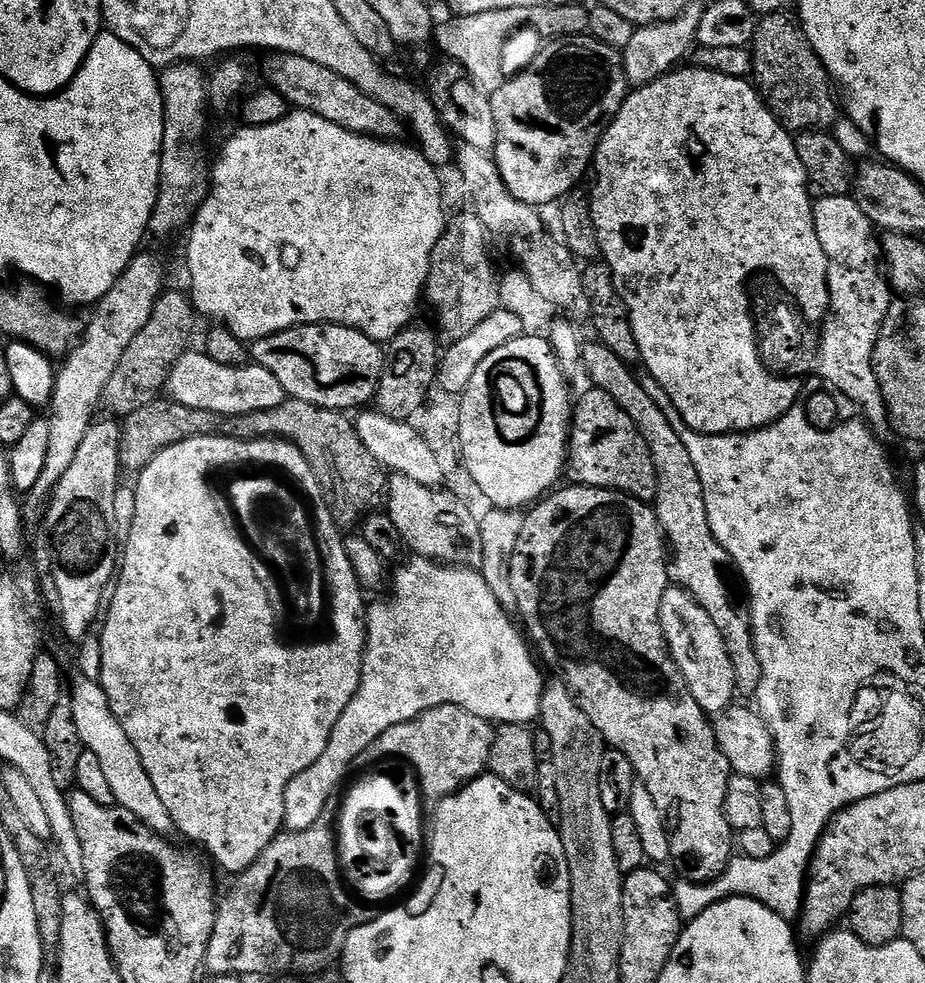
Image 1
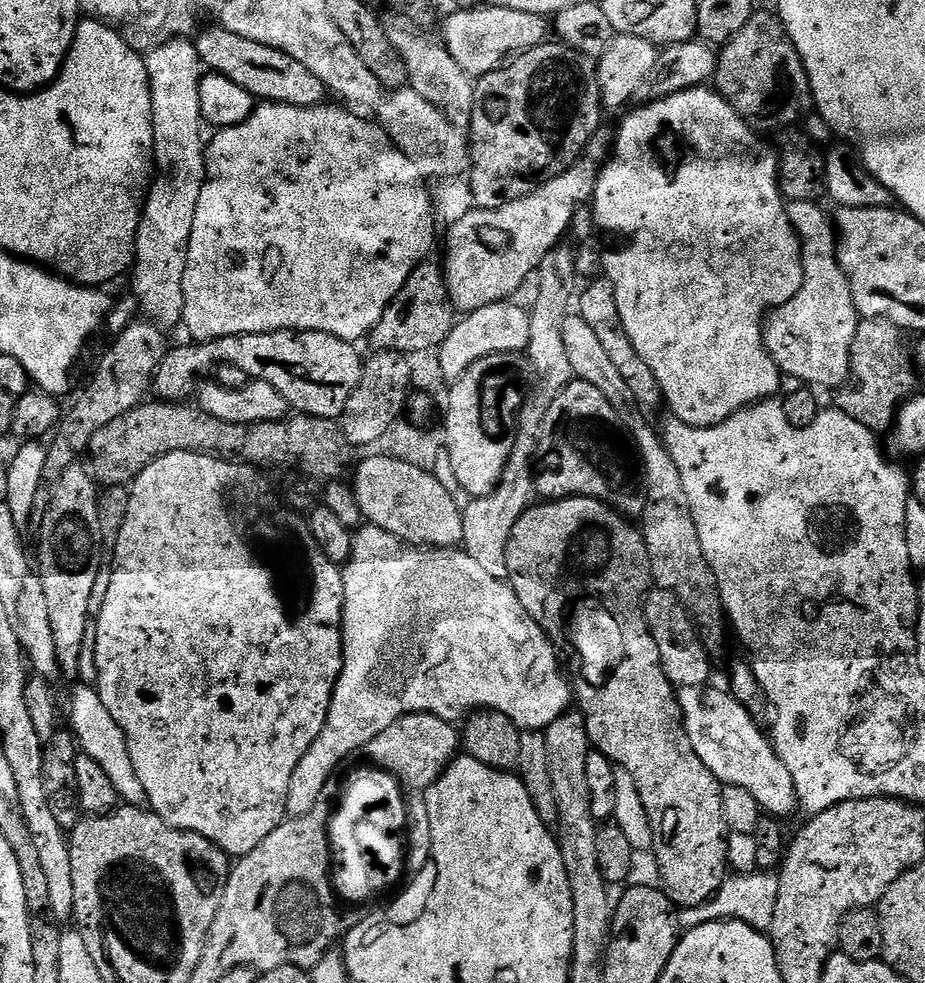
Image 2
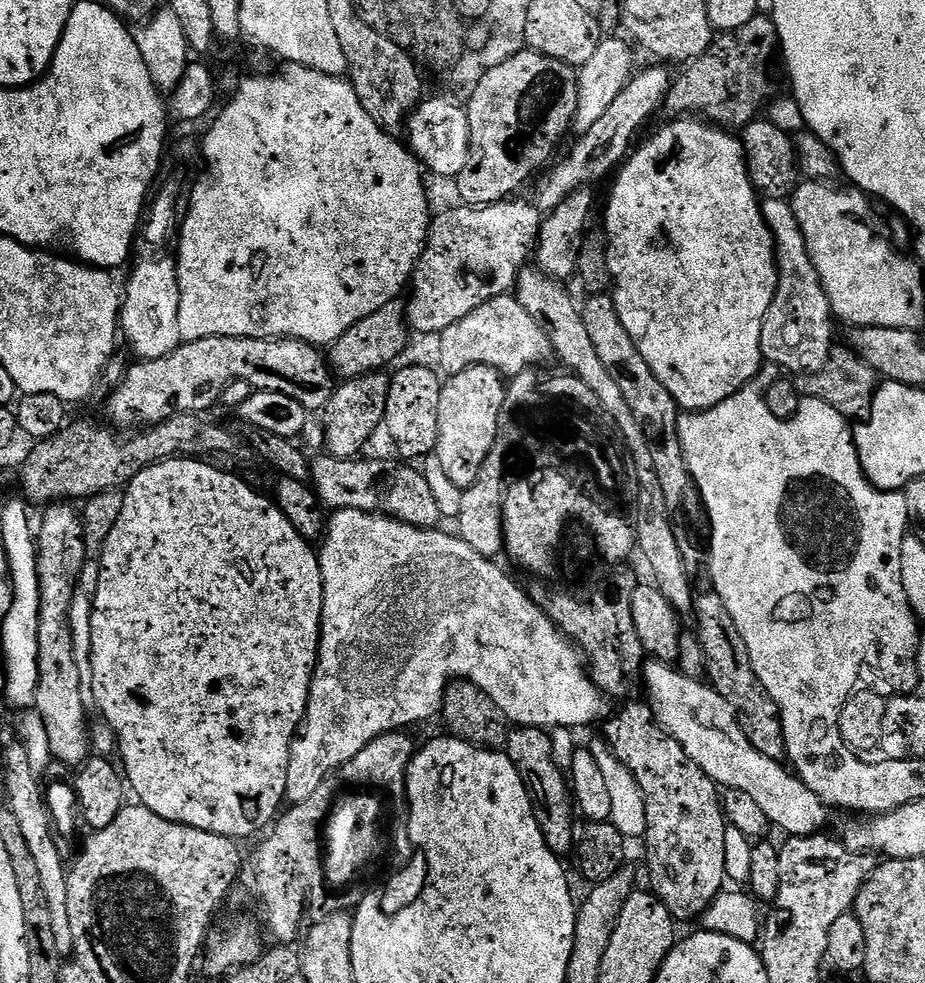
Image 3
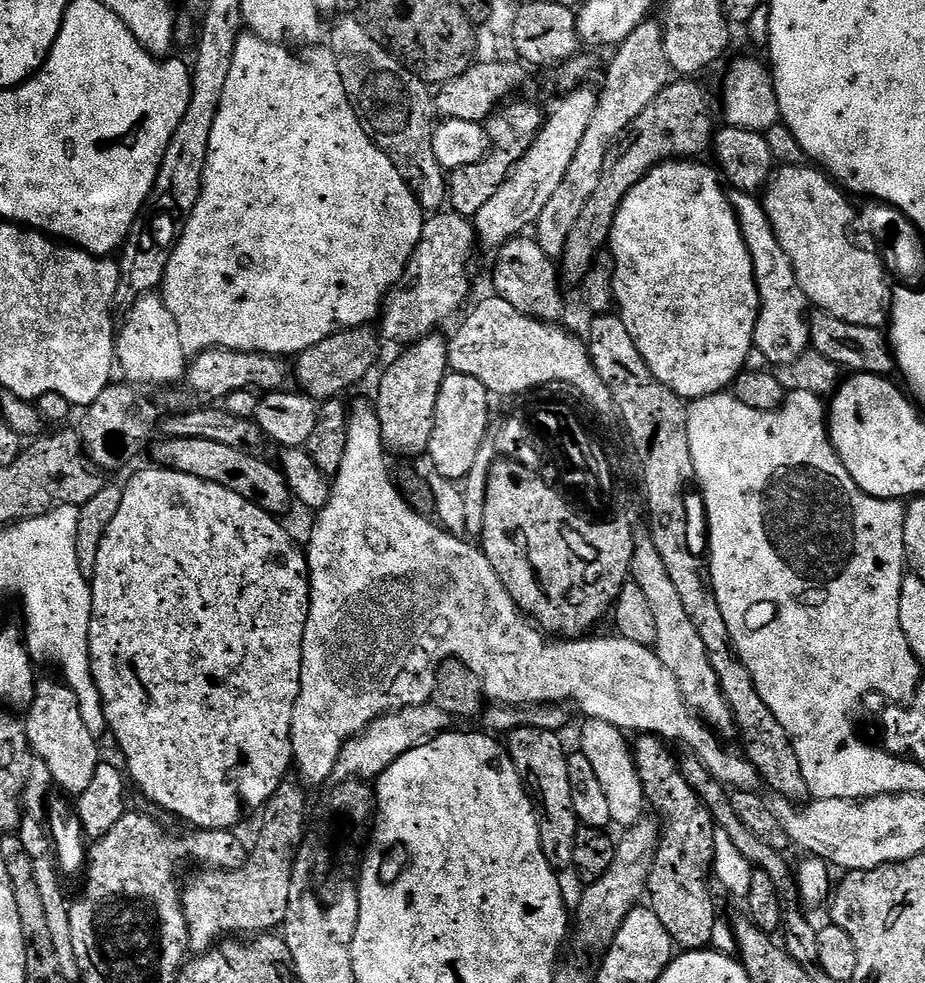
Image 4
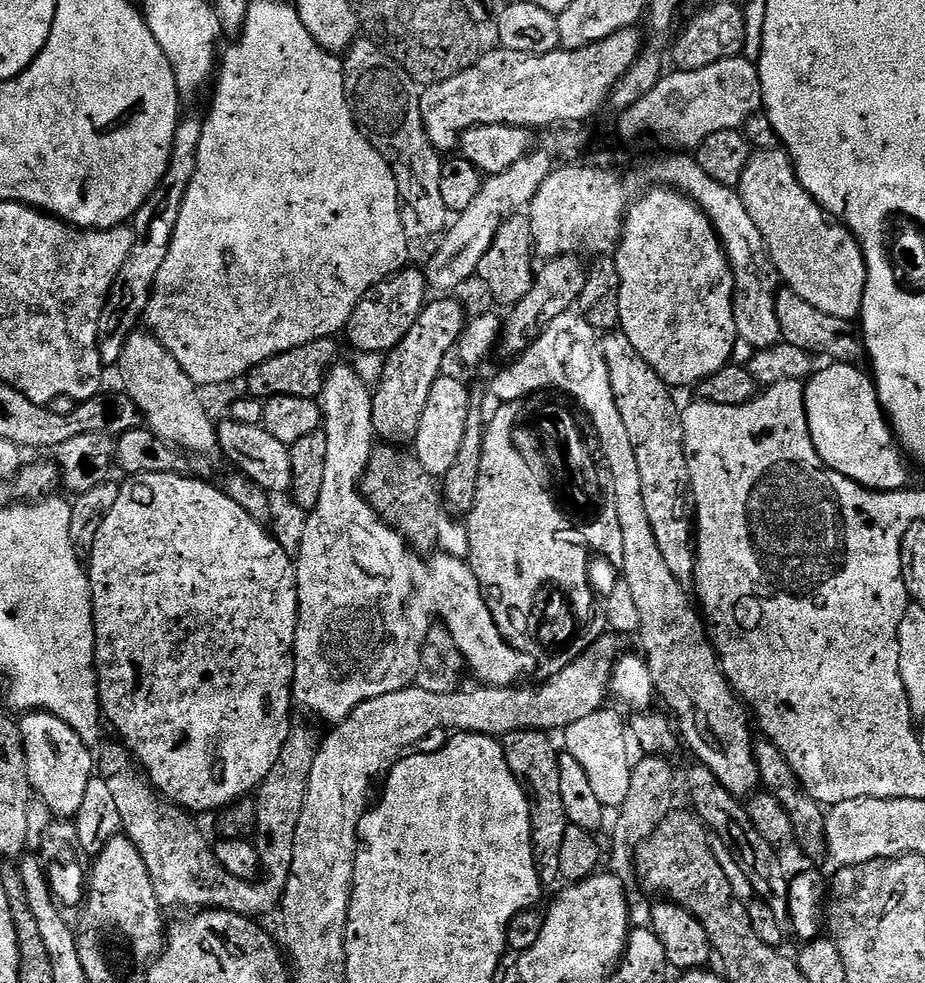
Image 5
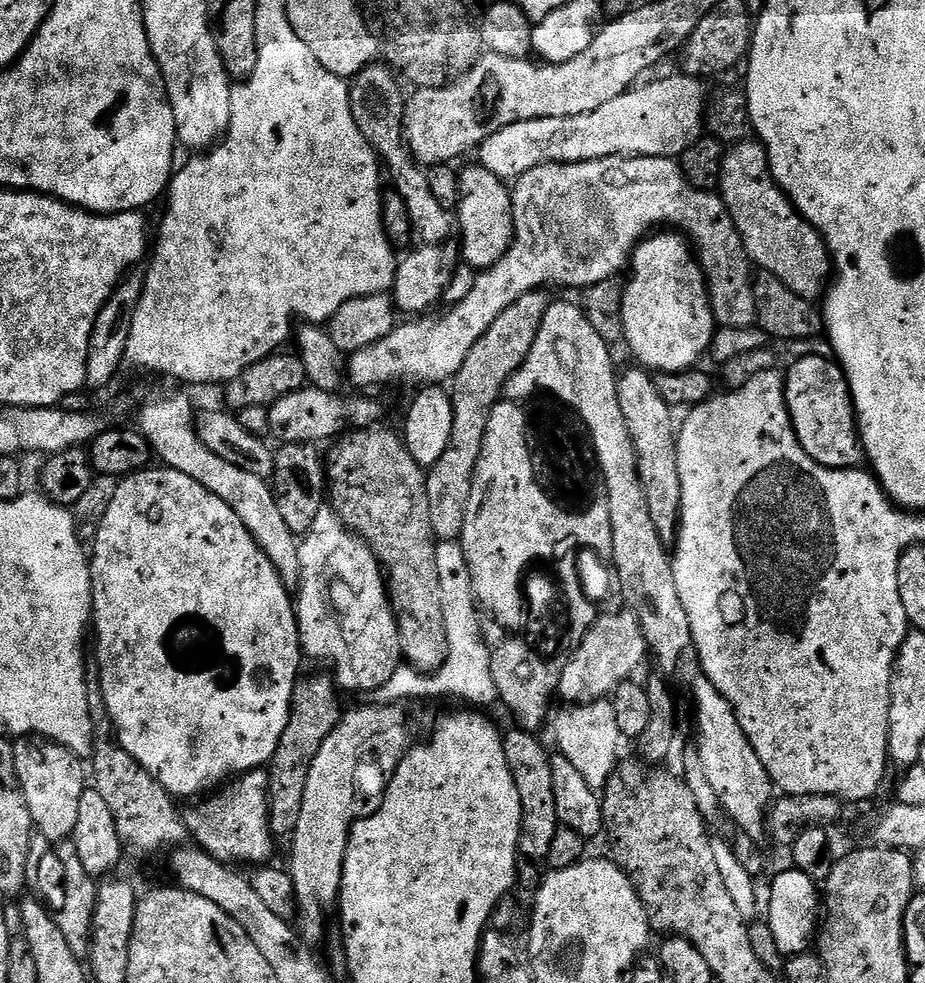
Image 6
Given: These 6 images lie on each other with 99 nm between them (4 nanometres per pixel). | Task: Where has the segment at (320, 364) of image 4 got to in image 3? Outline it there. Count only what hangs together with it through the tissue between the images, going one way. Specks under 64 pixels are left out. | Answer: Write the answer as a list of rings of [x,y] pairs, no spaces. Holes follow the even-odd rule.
[[[403,299],[391,300],[382,310],[362,318],[362,322],[354,322],[342,338],[338,338],[327,349],[326,359],[335,375],[341,381],[353,380],[371,372],[387,369],[403,348],[408,344],[410,329],[406,319],[406,304]]]

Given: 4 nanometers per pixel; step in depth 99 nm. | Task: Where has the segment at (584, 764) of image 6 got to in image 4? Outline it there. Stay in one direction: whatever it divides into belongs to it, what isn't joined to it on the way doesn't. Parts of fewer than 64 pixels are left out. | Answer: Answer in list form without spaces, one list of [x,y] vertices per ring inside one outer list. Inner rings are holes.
[[[585,719],[580,728],[580,744],[578,750],[586,758],[586,762],[593,767],[593,776],[597,779],[602,794],[606,796],[606,806],[610,806],[612,824],[627,828],[635,824],[645,813],[646,801],[644,787],[636,773],[636,762],[632,758],[632,751],[624,742],[625,733],[619,728],[610,726],[610,722]]]

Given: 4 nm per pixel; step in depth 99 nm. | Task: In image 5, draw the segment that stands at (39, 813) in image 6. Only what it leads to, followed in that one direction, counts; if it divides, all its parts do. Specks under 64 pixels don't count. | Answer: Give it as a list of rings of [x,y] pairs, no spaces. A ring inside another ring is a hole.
[[[47,711],[25,712],[19,717],[20,741],[24,747],[24,757],[28,767],[28,782],[37,797],[51,810],[53,817],[74,818],[78,810],[82,810],[82,797],[86,794],[86,786],[94,778],[94,752],[85,744],[78,734],[60,716]]]

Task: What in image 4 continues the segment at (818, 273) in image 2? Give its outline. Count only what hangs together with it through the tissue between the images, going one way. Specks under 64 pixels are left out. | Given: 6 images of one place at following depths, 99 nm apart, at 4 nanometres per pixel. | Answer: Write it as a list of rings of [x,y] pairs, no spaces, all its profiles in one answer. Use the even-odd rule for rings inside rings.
[[[733,191],[730,196],[732,209],[740,223],[746,246],[750,250],[752,272],[756,275],[756,285],[760,291],[760,311],[756,314],[754,348],[761,352],[772,366],[792,362],[796,356],[809,351],[808,317],[809,302],[804,296],[802,286],[798,286],[798,278],[790,258],[786,258],[786,250],[778,242],[768,215],[764,213],[764,205],[751,192]]]

